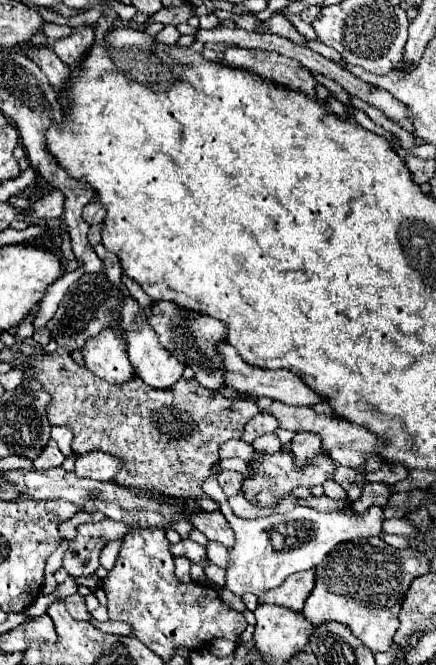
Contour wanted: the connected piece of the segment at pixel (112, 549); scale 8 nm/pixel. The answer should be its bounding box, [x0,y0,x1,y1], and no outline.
[100,540,122,570]

